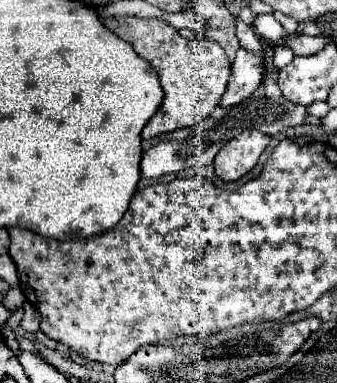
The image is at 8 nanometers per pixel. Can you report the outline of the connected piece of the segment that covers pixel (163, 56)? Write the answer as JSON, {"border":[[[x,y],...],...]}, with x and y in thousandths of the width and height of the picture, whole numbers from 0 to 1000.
{"border":[[[335,42],[300,47],[306,68],[341,84],[353,99],[377,104],[395,131],[430,151],[472,193],[478,230],[490,240],[484,272],[466,298],[430,324],[418,355],[430,366],[472,355],[484,345],[513,345],[525,334],[555,334],[602,319],[650,277],[668,240],[685,167],[668,131],[632,104],[555,104],[501,57],[472,47],[412,47],[412,42]]]}

